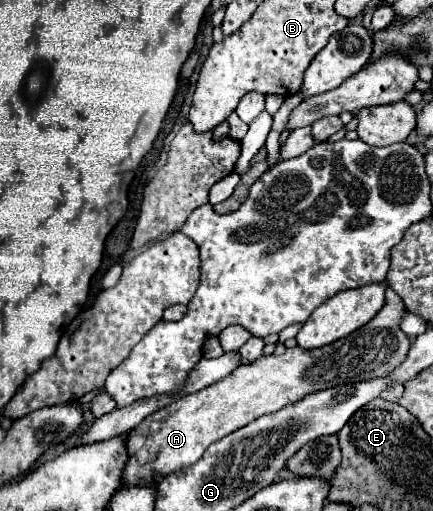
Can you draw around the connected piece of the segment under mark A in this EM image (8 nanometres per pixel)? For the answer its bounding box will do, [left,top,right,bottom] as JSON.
[123,288,411,484]

